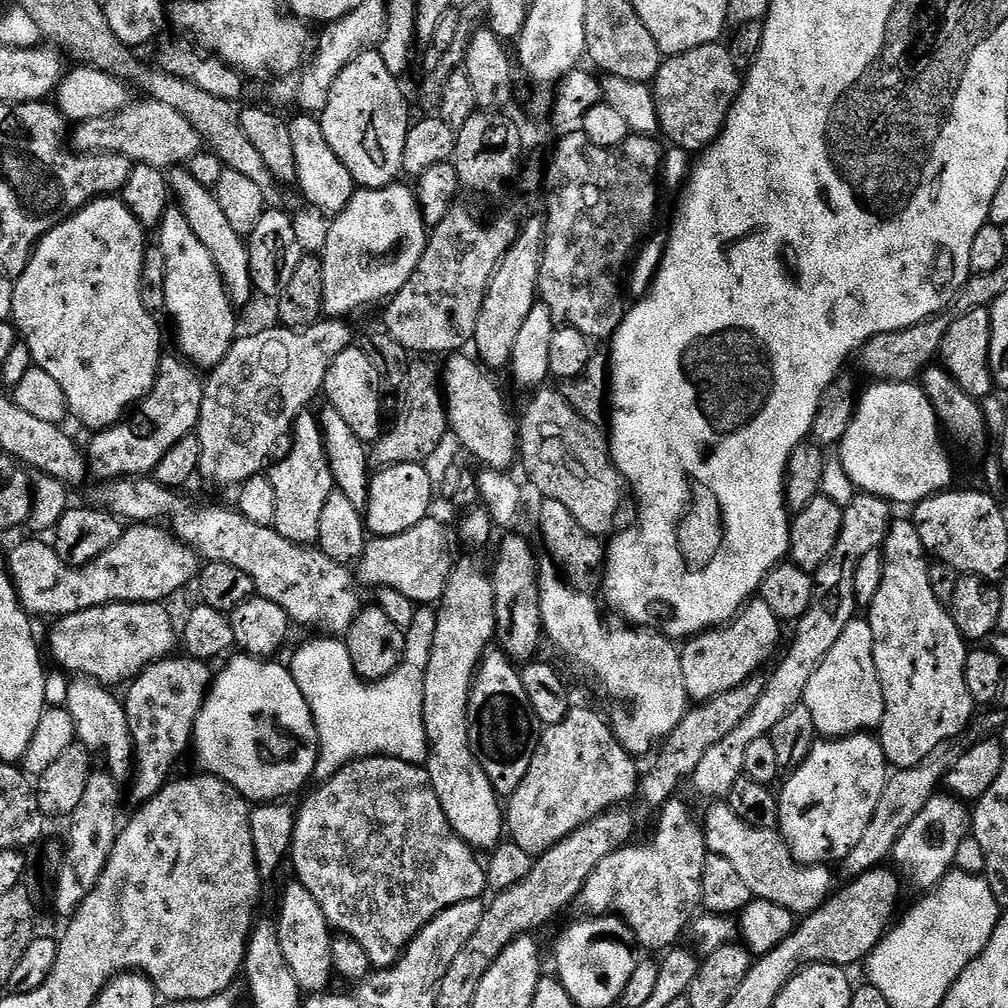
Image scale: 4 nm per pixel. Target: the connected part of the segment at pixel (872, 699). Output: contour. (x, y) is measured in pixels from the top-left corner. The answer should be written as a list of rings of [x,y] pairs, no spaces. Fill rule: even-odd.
[[[857,618],[842,630],[838,642],[814,670],[802,701],[814,718],[817,733],[824,738],[868,734],[879,729],[884,717],[882,682],[874,662],[874,634],[867,619]]]

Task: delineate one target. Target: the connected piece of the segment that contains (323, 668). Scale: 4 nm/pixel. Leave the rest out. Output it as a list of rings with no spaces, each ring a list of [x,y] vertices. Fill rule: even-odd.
[[[420,606],[416,608],[412,627],[407,629],[408,645],[404,651],[404,661],[390,674],[381,680],[361,680],[350,662],[348,645],[340,638],[320,638],[304,644],[292,656],[290,671],[302,698],[310,706],[314,726],[320,735],[320,757],[314,773],[317,781],[328,780],[335,772],[340,772],[352,760],[363,756],[393,756],[411,764],[421,766],[428,763],[428,735],[424,725],[424,683],[426,666],[430,666],[430,646],[434,646],[436,629],[436,608]]]

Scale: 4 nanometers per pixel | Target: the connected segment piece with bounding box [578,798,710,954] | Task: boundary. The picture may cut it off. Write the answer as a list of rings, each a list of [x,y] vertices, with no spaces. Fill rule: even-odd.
[[[680,798],[669,800],[657,816],[656,833],[645,844],[632,842],[615,848],[594,866],[578,904],[588,914],[619,916],[635,934],[639,947],[660,954],[673,947],[683,932],[685,935],[701,907],[702,870],[710,853],[701,821],[692,817]]]

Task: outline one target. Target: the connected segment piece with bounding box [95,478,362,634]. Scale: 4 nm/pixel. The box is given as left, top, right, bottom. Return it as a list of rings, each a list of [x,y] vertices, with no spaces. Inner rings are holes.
[[[121,478],[109,480],[99,485],[95,503],[109,511],[113,516],[132,524],[160,524],[172,520],[170,531],[184,544],[189,544],[197,556],[208,562],[226,562],[230,566],[238,566],[242,574],[250,574],[254,578],[257,593],[276,602],[288,615],[291,623],[305,624],[308,628],[321,628],[324,634],[347,634],[356,616],[362,610],[358,589],[357,577],[343,564],[334,562],[319,547],[306,544],[295,544],[282,534],[276,532],[275,527],[258,526],[258,522],[250,522],[235,507],[232,508],[203,508],[192,500],[180,496],[179,491],[167,488],[158,483],[155,478]]]

